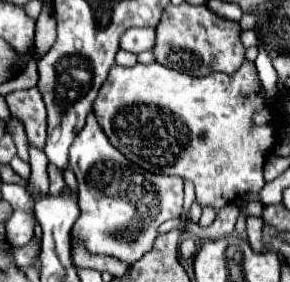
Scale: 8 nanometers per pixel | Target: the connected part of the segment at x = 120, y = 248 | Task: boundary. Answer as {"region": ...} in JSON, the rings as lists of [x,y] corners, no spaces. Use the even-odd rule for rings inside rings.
{"region":[[[88,114],[86,126],[78,132],[76,140],[70,146],[70,168],[78,178],[78,204],[80,204],[80,218],[76,220],[76,224],[72,228],[72,236],[80,238],[92,254],[114,256],[114,258],[134,264],[140,256],[144,256],[152,248],[152,244],[158,236],[156,228],[162,222],[166,222],[170,218],[178,218],[182,214],[182,198],[184,198],[182,178],[158,176],[158,174],[146,172],[144,168],[130,162],[120,150],[116,150],[108,142],[108,138],[102,132],[102,128],[98,126],[94,114]]]}

